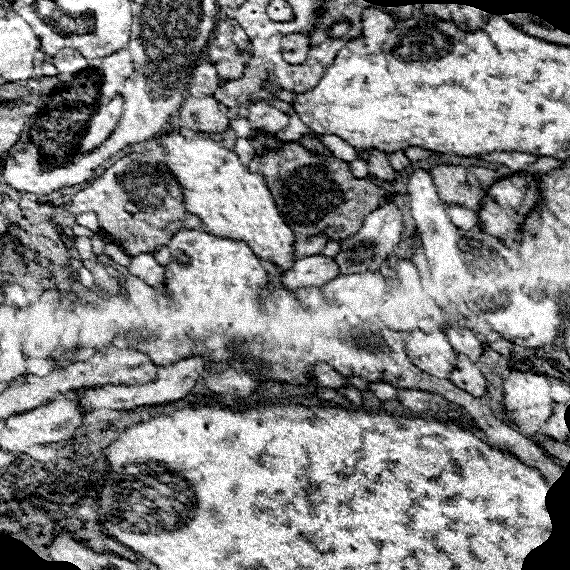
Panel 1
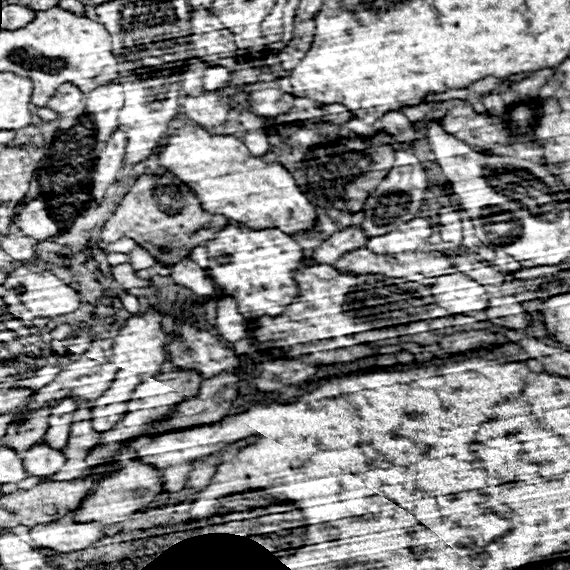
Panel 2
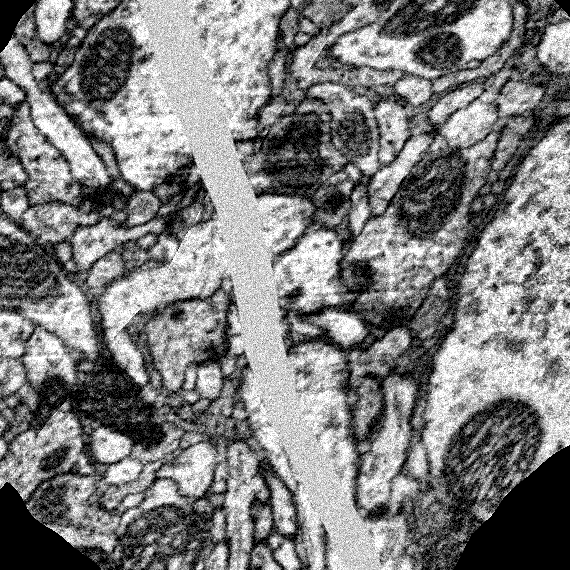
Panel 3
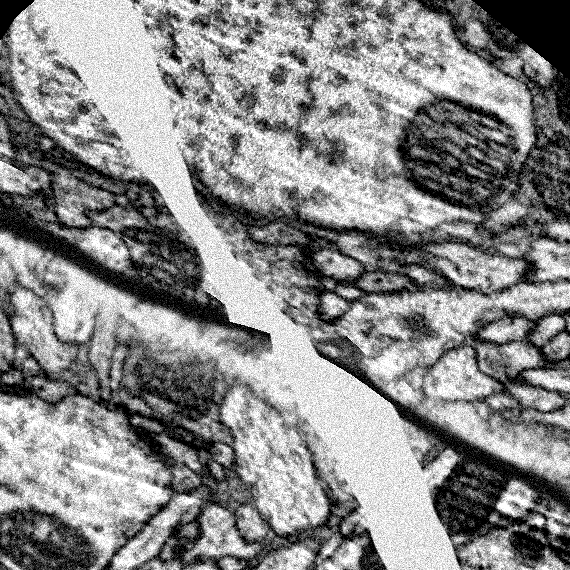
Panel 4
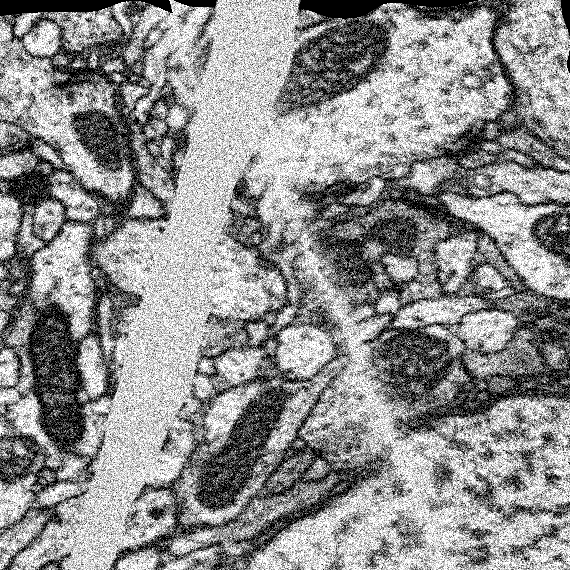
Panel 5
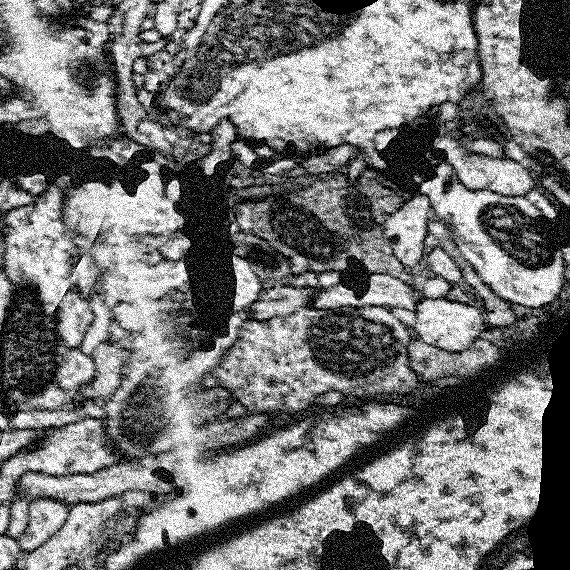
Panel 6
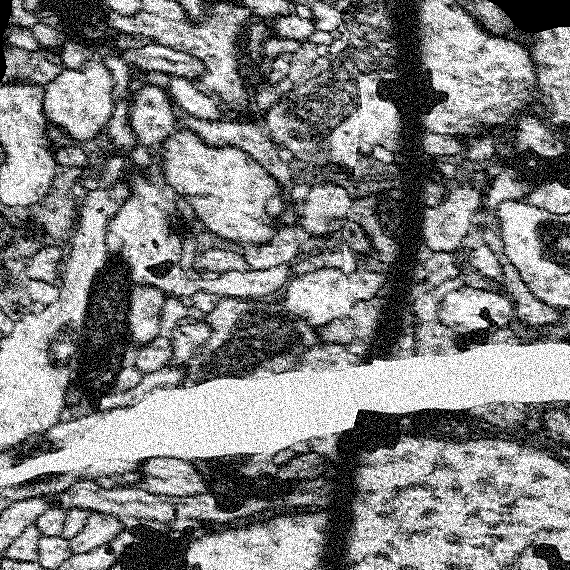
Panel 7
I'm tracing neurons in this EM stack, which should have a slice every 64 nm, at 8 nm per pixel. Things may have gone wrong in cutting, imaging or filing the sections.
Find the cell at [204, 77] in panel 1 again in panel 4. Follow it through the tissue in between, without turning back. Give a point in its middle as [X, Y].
[231, 564]

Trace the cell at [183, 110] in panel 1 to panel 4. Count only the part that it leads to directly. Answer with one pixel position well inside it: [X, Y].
[252, 524]

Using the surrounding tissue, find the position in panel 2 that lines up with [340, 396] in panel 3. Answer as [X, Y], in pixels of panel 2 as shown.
[173, 356]

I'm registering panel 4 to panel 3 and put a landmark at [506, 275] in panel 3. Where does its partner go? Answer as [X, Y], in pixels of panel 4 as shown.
[256, 158]

